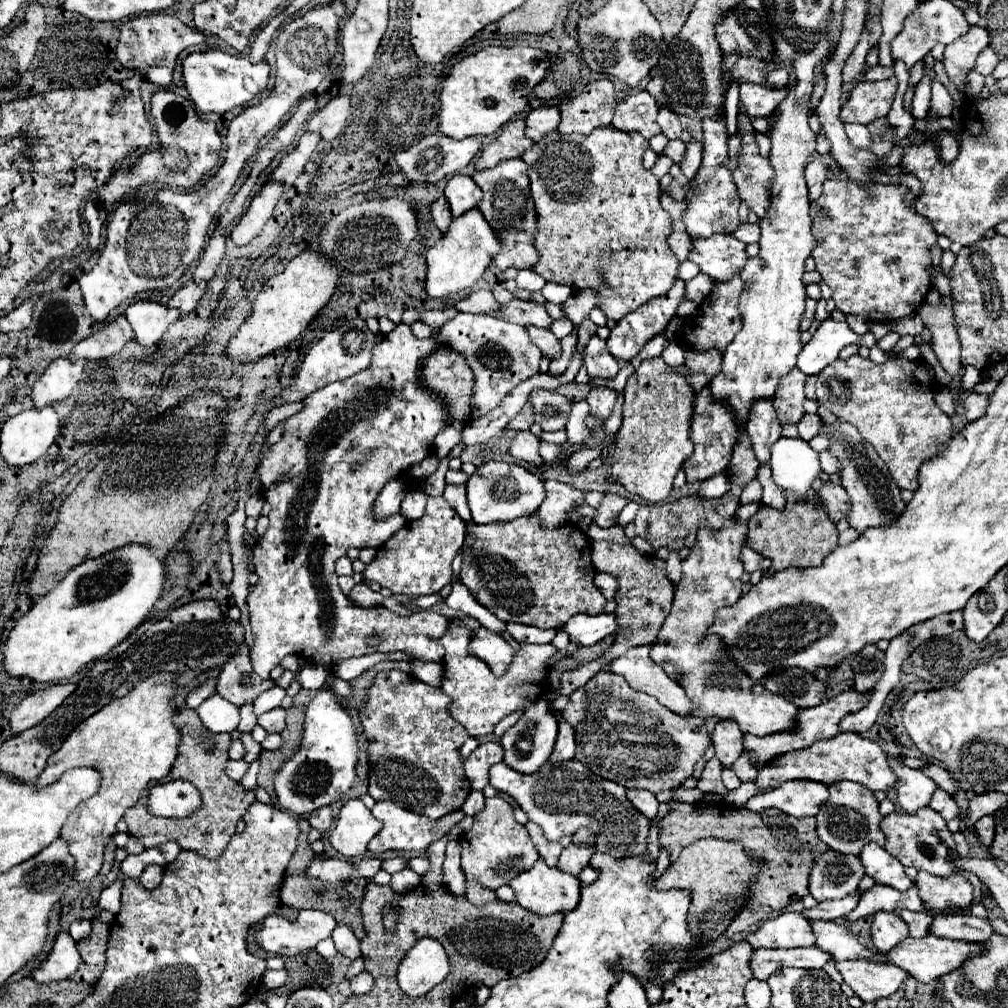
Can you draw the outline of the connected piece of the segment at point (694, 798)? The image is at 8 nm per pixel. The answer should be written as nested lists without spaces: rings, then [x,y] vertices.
[[[692,788],[692,790],[676,790],[676,794],[674,794],[674,800],[678,800],[678,802],[690,802],[690,804],[694,804],[694,802],[698,802],[698,800],[702,800],[702,792],[698,790],[698,788]]]

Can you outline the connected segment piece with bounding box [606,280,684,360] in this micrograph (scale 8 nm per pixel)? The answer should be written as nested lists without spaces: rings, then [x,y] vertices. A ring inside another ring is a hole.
[[[676,280],[674,286],[668,290],[666,296],[652,298],[650,302],[646,302],[646,304],[640,306],[638,310],[626,314],[626,318],[618,320],[616,326],[610,330],[610,336],[608,336],[608,340],[606,340],[610,354],[612,354],[614,358],[620,358],[620,360],[632,360],[632,358],[644,348],[644,344],[646,344],[652,336],[656,336],[658,332],[662,332],[662,330],[668,326],[668,322],[670,322],[672,316],[676,314],[676,308],[678,308],[680,302],[682,302],[682,296],[684,296],[684,280]]]

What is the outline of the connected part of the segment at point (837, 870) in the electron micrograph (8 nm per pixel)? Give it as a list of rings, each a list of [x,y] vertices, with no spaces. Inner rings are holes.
[[[828,850],[826,854],[822,854],[820,858],[814,860],[808,888],[810,888],[810,894],[818,902],[838,900],[838,898],[846,898],[846,894],[854,892],[858,888],[858,882],[862,876],[864,876],[864,870],[862,870],[860,858],[842,856],[834,850]],[[834,858],[844,858],[846,866],[842,862],[836,862]]]

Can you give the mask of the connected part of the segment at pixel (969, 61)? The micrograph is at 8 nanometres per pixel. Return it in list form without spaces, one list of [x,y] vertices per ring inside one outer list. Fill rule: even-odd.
[[[970,26],[970,30],[962,36],[956,38],[950,46],[944,50],[944,68],[954,82],[954,86],[966,96],[968,88],[968,72],[974,68],[976,56],[990,44],[990,34],[982,26]]]

